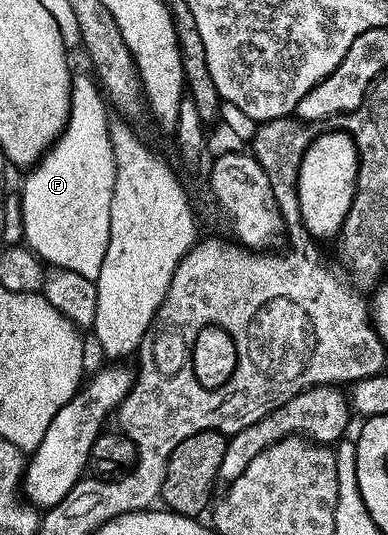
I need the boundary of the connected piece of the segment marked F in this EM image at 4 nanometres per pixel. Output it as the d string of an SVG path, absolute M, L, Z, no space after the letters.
M75 73L70 79L70 115L66 118L66 127L58 135L58 141L38 159L36 165L29 171L30 174L20 186L22 196L23 234L25 245L38 255L43 263L50 266L68 268L72 272L80 272L85 278L98 279L100 264L104 264L104 252L108 252L108 232L110 231L110 209L112 208L112 192L114 191L114 157L112 156L112 140L110 139L111 119L108 114L108 103L95 79L89 73Z

